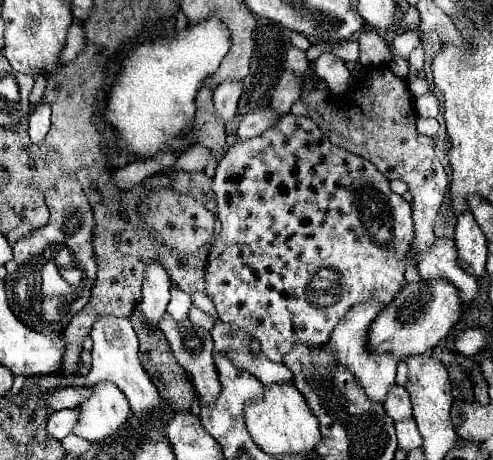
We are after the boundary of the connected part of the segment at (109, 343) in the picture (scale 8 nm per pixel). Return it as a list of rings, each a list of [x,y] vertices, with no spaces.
[[[99,316],[95,320],[95,324],[91,326],[89,336],[93,340],[93,350],[91,350],[93,364],[91,364],[91,370],[87,376],[32,376],[26,379],[21,392],[28,394],[39,388],[48,390],[59,386],[91,386],[91,384],[97,384],[99,380],[109,380],[119,390],[123,390],[123,394],[129,398],[131,410],[137,416],[153,410],[159,404],[159,394],[157,394],[155,384],[151,382],[151,378],[147,376],[147,372],[143,370],[143,366],[139,362],[139,356],[137,356],[139,342],[137,342],[131,322],[127,318],[117,318],[117,316]]]

